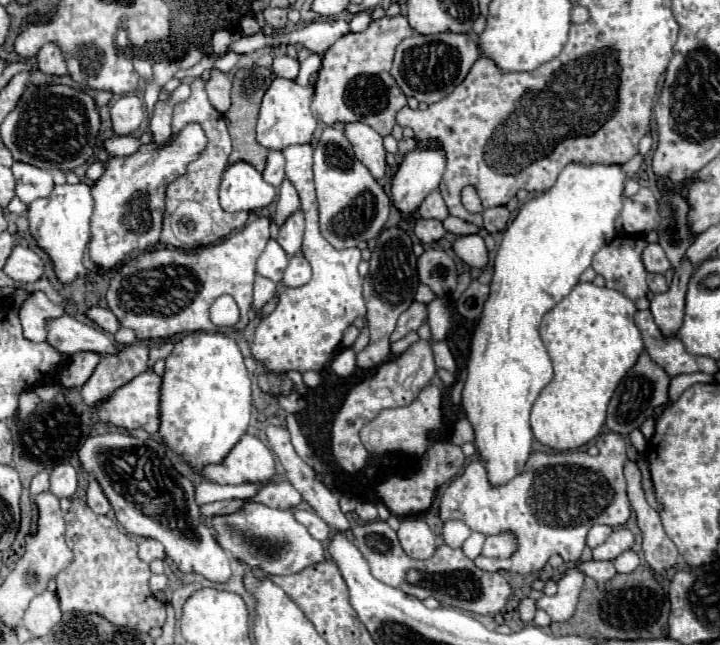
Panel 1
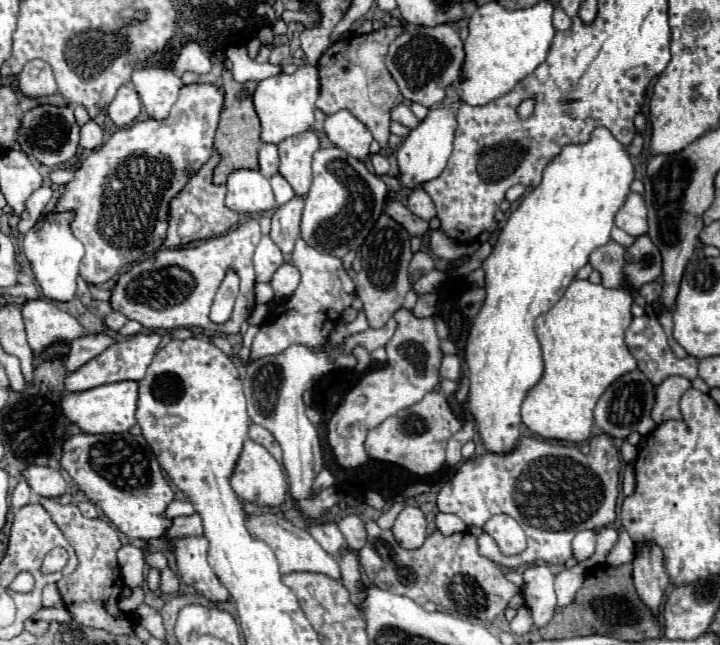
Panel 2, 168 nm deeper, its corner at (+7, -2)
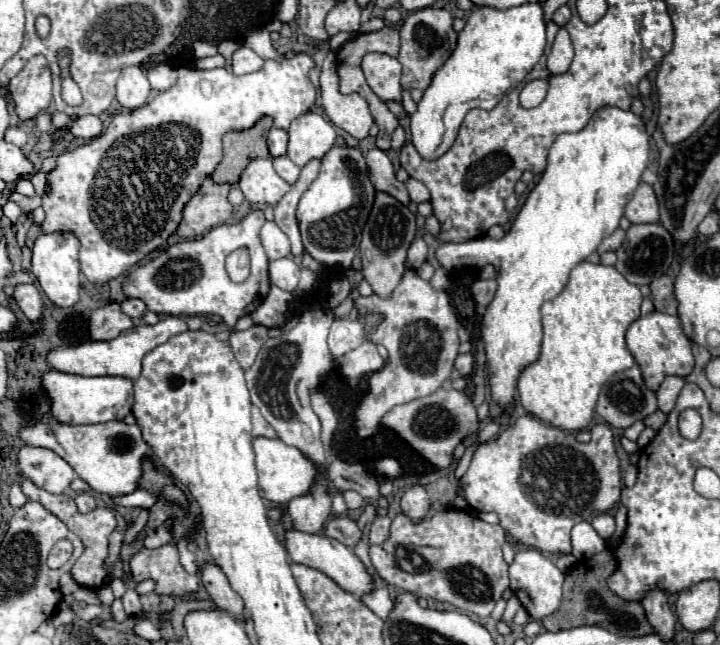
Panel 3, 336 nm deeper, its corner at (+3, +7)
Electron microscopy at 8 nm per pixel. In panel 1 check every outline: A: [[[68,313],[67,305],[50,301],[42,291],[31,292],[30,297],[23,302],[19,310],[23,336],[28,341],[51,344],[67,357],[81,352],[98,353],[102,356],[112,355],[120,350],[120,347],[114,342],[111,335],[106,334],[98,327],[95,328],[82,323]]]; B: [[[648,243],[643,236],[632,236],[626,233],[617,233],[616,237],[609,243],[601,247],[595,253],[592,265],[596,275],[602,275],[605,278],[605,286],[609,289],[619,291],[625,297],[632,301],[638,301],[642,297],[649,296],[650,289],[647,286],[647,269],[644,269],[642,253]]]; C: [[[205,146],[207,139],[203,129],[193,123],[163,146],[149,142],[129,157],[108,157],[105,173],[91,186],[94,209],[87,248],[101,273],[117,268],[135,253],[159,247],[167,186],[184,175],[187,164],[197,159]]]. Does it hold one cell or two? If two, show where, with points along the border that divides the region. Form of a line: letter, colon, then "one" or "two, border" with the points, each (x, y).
A: two, border (67, 314), (64, 313), (61, 316), (54, 317), (47, 323), (46, 342)
B: one
C: one

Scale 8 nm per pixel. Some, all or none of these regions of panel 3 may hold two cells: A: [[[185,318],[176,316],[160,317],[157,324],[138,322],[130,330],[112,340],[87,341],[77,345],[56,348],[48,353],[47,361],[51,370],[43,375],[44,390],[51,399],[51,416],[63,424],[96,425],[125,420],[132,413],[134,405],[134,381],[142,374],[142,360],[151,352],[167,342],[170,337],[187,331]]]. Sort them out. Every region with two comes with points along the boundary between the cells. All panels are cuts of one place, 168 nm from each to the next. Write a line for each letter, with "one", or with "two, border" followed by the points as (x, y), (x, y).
A: two, border (51, 369), (87, 376), (122, 375), (133, 381)

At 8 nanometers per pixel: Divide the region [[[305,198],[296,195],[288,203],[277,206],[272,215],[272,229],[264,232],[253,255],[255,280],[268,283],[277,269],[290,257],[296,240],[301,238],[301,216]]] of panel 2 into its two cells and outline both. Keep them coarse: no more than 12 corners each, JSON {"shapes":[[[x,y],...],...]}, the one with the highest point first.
{"shapes":[[[305,198],[277,206],[267,233],[286,258],[301,238]],[[264,232],[253,255],[255,280],[268,283],[285,261]]]}

